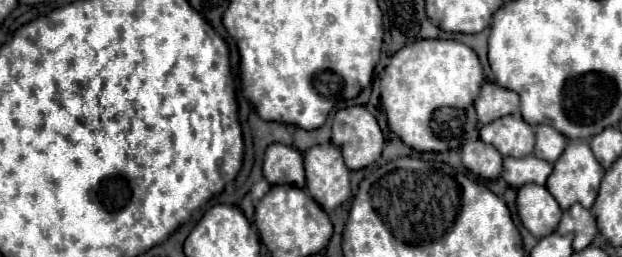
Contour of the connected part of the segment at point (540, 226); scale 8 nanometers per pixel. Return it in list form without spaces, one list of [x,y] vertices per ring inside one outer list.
[[[540,185],[520,187],[516,207],[522,225],[538,239],[554,233],[562,217],[562,209],[556,205],[556,199],[546,187]]]

